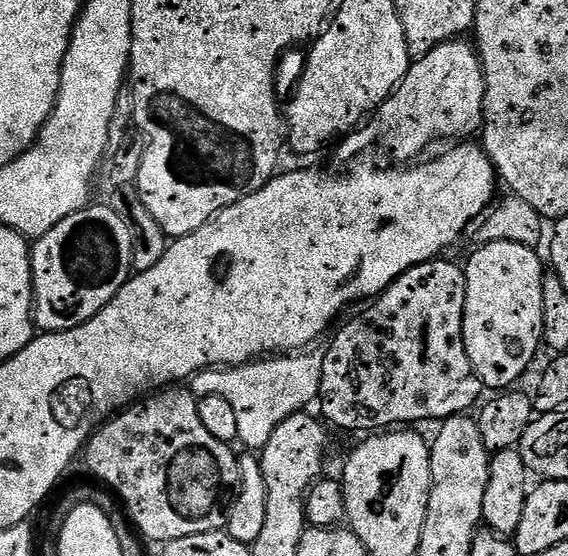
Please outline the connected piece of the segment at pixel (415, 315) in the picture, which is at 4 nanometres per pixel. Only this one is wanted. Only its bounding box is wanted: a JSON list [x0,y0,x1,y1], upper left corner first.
[318,258,482,434]

